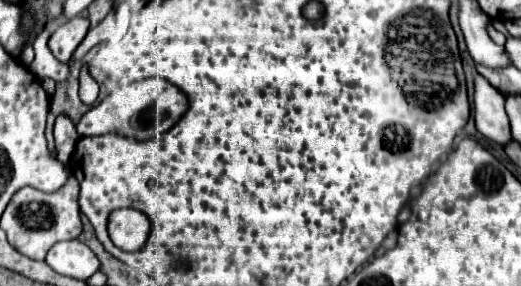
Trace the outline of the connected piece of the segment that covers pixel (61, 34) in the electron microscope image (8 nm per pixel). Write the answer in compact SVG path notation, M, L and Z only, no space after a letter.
M76 16L64 22L62 26L58 26L48 40L48 48L54 54L54 58L58 58L60 62L68 62L74 50L78 48L78 44L88 34L88 28L90 28L90 22L88 18L82 18L82 16Z

